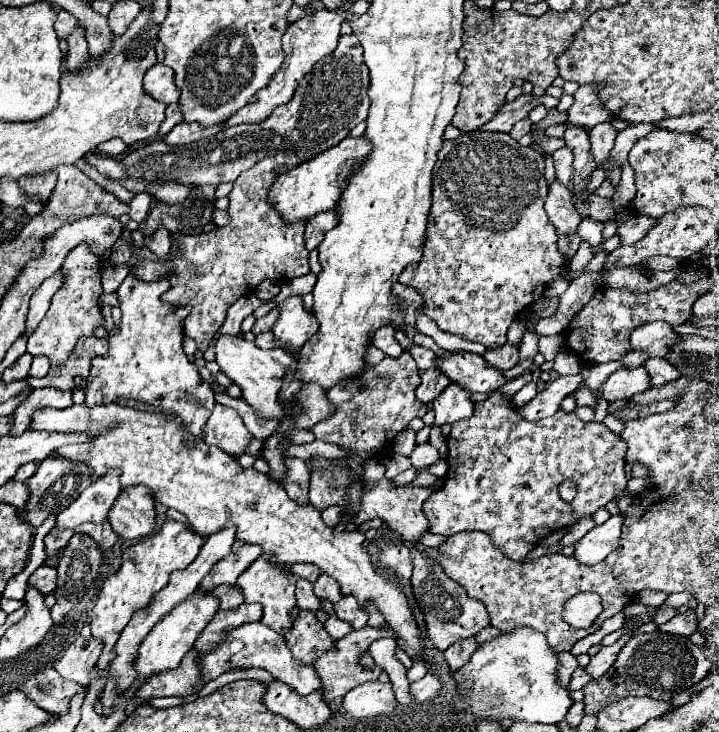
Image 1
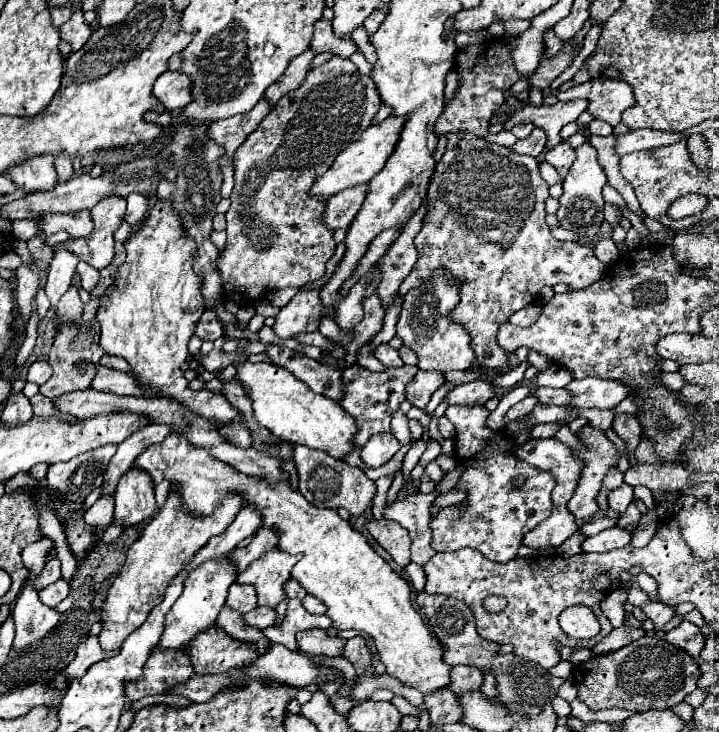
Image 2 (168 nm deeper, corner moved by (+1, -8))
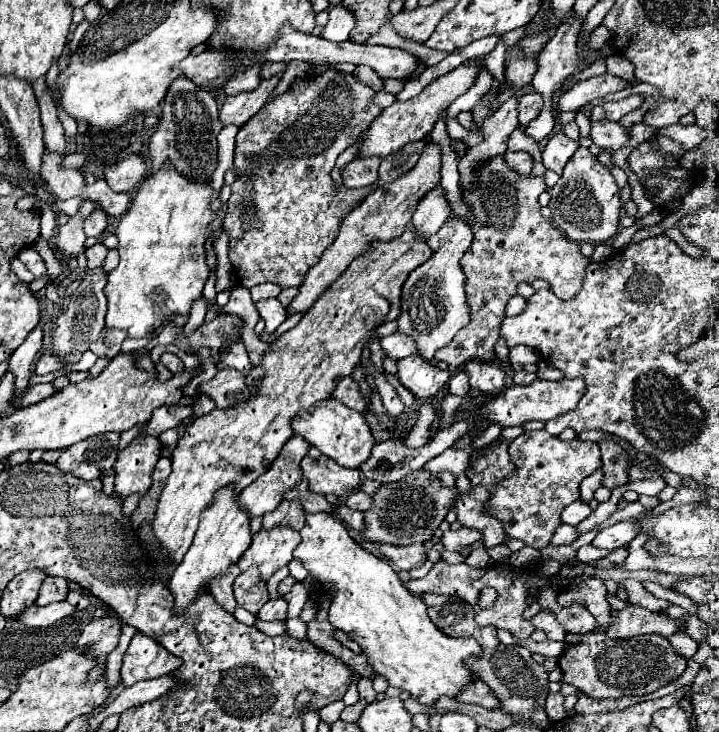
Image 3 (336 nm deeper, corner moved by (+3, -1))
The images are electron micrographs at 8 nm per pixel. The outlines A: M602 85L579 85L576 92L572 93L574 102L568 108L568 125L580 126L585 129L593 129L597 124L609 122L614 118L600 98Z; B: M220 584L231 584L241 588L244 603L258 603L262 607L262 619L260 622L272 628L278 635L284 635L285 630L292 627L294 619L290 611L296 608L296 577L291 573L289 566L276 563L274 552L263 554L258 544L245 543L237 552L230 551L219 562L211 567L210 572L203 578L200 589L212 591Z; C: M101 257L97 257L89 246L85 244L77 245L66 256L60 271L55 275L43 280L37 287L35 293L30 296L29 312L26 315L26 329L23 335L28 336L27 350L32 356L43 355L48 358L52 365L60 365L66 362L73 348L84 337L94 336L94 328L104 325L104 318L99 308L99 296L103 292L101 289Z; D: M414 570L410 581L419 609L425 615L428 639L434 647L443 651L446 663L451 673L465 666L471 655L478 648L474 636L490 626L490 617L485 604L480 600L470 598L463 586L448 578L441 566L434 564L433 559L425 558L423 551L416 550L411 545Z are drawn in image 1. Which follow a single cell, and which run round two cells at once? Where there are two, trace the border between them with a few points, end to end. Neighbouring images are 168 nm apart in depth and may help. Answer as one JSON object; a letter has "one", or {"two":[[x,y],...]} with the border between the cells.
{"A":"one","B":{"two":[[263,554],[255,559],[236,578],[236,584]]},"C":{"two":[[60,270],[64,276],[62,283],[50,299],[48,309],[29,336]]},"D":{"two":[[473,637],[470,636],[458,640],[443,651]]}}

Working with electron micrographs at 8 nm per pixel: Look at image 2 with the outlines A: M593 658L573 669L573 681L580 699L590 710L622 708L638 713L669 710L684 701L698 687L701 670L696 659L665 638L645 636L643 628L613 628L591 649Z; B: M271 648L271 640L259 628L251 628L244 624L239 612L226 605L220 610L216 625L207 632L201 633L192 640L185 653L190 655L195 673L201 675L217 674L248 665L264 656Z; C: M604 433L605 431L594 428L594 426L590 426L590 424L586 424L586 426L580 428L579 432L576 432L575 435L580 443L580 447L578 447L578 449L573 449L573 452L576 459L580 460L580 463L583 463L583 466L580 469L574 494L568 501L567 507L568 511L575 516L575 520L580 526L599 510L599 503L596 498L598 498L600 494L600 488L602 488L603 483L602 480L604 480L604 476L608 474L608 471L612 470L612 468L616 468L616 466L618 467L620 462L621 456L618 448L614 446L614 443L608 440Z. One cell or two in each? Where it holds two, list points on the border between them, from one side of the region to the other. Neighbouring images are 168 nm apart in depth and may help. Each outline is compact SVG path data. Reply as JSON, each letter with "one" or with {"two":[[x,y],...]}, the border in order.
{"A":{"two":[[644,636],[642,635],[638,639],[608,653],[594,655]]},"B":{"two":[[215,627],[219,627],[230,638],[238,642],[247,642],[253,647],[257,656]]},"C":"one"}

